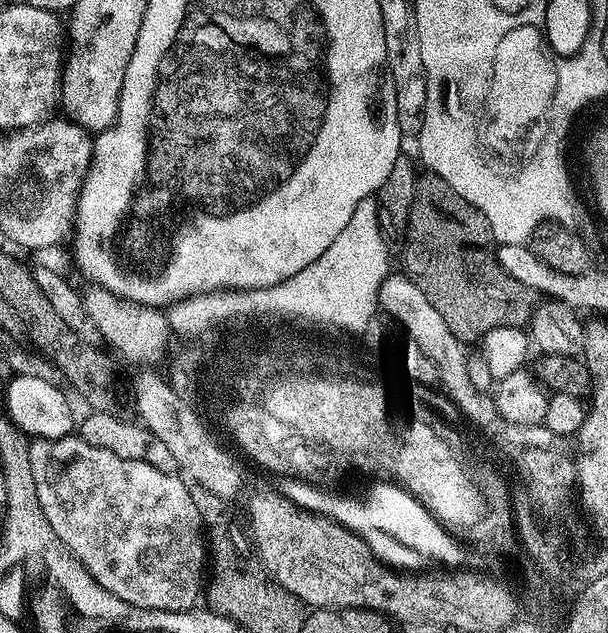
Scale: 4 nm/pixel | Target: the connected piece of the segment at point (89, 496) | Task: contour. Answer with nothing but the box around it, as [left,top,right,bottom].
[30,436,206,612]

